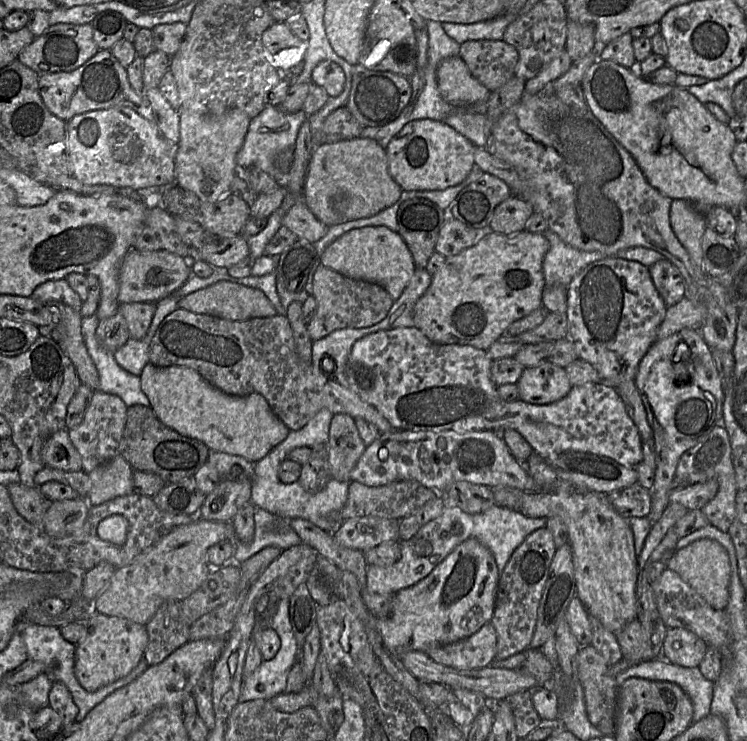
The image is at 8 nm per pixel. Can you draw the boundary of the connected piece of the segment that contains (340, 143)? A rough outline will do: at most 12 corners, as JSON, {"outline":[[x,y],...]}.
{"outline":[[348,134],[314,145],[301,199],[330,227],[400,192],[385,149]]}

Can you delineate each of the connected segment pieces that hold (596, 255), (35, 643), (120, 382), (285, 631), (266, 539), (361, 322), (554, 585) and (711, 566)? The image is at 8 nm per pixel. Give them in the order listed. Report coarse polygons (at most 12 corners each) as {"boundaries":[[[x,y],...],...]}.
{"boundaries":[[[548,229],[545,287],[567,287],[588,264],[608,257],[576,249]],[[22,625],[28,657],[65,684],[76,722],[149,667],[142,658],[125,677],[88,692],[74,673],[76,644],[60,628]],[[99,344],[88,354],[97,389],[118,396],[127,408],[150,407],[140,376],[122,369]],[[280,603],[269,628],[280,639],[275,657],[243,679],[238,703],[284,693],[299,646],[289,603]],[[254,511],[254,535],[244,559],[267,546],[285,550],[301,543],[275,515]],[[318,265],[312,341],[383,320],[393,300],[377,284]],[[572,548],[555,551],[527,649],[555,637],[575,595]],[[699,539],[675,551],[676,572],[712,608],[729,602],[726,549]]]}

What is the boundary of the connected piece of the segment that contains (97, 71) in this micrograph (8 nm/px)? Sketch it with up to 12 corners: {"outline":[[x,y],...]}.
{"outline":[[110,50],[76,70],[40,76],[47,109],[66,122],[131,108],[155,122]]}

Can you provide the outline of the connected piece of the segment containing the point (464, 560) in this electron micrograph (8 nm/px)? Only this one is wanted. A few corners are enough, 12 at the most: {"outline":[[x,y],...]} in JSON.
{"outline":[[476,539],[375,617],[398,654],[489,623],[499,573]]}

